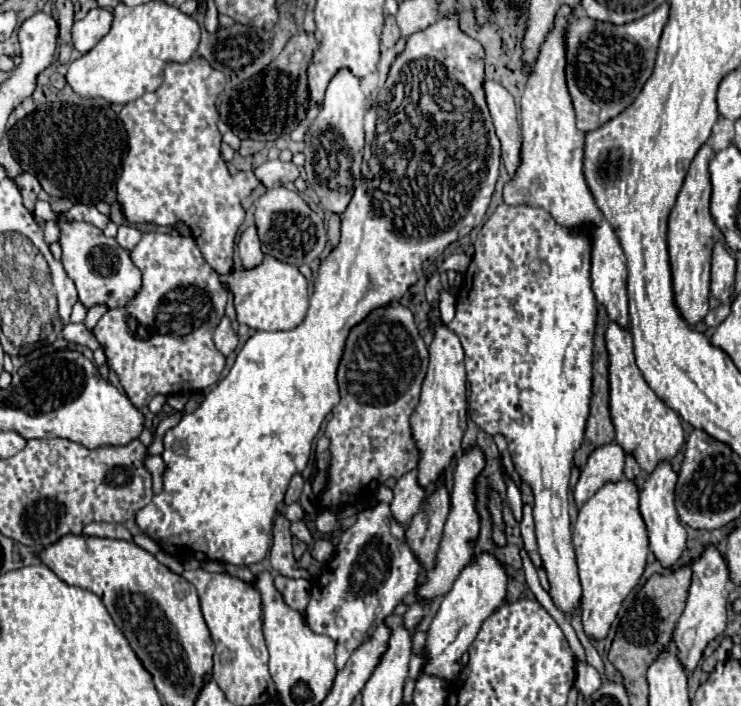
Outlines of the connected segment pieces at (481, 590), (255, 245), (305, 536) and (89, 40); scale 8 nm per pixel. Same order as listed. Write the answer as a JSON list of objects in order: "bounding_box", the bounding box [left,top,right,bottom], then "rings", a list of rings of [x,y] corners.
[{"bounding_box":[422,552,508,680],"rings":[[[482,552],[470,560],[470,564],[460,572],[452,590],[444,596],[430,628],[426,640],[428,664],[422,668],[428,674],[452,680],[460,672],[460,656],[468,650],[476,638],[482,622],[504,602],[508,588],[508,574],[504,564],[490,552]]]},{"bounding_box":[238,226,264,270],"rings":[[[250,226],[242,232],[240,236],[240,242],[238,242],[238,252],[240,252],[240,258],[242,258],[242,264],[246,270],[252,270],[256,268],[258,264],[262,264],[264,256],[262,256],[262,250],[260,250],[260,240],[258,240],[258,234],[256,234],[256,228]]]},{"bounding_box":[292,521,313,545],"rings":[[[297,521],[292,524],[293,535],[309,545],[313,539],[304,521]]]},{"bounding_box":[72,8,112,54],"rings":[[[92,8],[82,20],[74,22],[72,40],[78,52],[86,54],[92,50],[102,36],[110,32],[112,26],[112,12],[106,8]]]}]

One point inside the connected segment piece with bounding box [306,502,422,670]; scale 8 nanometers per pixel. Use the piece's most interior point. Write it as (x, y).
(374, 569)

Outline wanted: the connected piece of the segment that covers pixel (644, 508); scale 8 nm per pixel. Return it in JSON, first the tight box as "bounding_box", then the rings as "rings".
{"bounding_box":[640,462,686,568],"rings":[[[662,462],[646,480],[642,492],[640,492],[640,514],[648,528],[648,540],[650,540],[650,552],[656,556],[656,560],[664,568],[672,568],[678,558],[682,556],[686,548],[686,530],[680,524],[680,518],[674,508],[674,486],[676,486],[676,472],[668,462]]]}

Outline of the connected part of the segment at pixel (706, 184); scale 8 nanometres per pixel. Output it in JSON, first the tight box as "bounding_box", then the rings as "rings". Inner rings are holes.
{"bounding_box":[668,144,722,326],"rings":[[[704,144],[686,174],[684,186],[678,194],[678,200],[670,212],[668,220],[668,252],[670,252],[670,266],[672,266],[672,284],[674,284],[674,300],[680,308],[682,316],[688,324],[696,326],[700,320],[704,320],[708,312],[708,298],[710,298],[710,256],[712,248],[722,236],[720,228],[716,226],[712,214],[710,214],[710,196],[712,196],[712,184],[710,184],[710,172],[708,162],[712,158],[714,150]]]}

